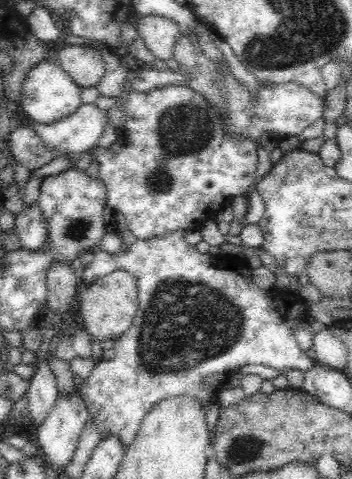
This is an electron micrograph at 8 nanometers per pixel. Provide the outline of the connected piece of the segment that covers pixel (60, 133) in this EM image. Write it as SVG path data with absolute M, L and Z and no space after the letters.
M82 104L73 115L60 122L51 125L32 122L30 127L37 132L37 135L50 150L56 150L63 154L80 154L99 145L99 139L109 124L110 119L106 110L100 110L96 104Z

